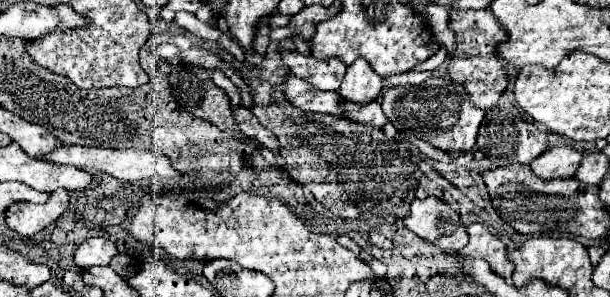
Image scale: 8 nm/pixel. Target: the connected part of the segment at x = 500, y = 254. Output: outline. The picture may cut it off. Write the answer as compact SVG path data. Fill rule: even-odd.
M470 223L466 227L470 241L468 245L462 249L462 255L468 257L482 257L490 263L492 271L500 277L510 277L514 271L512 261L506 257L506 247L504 243L494 237L482 223Z

